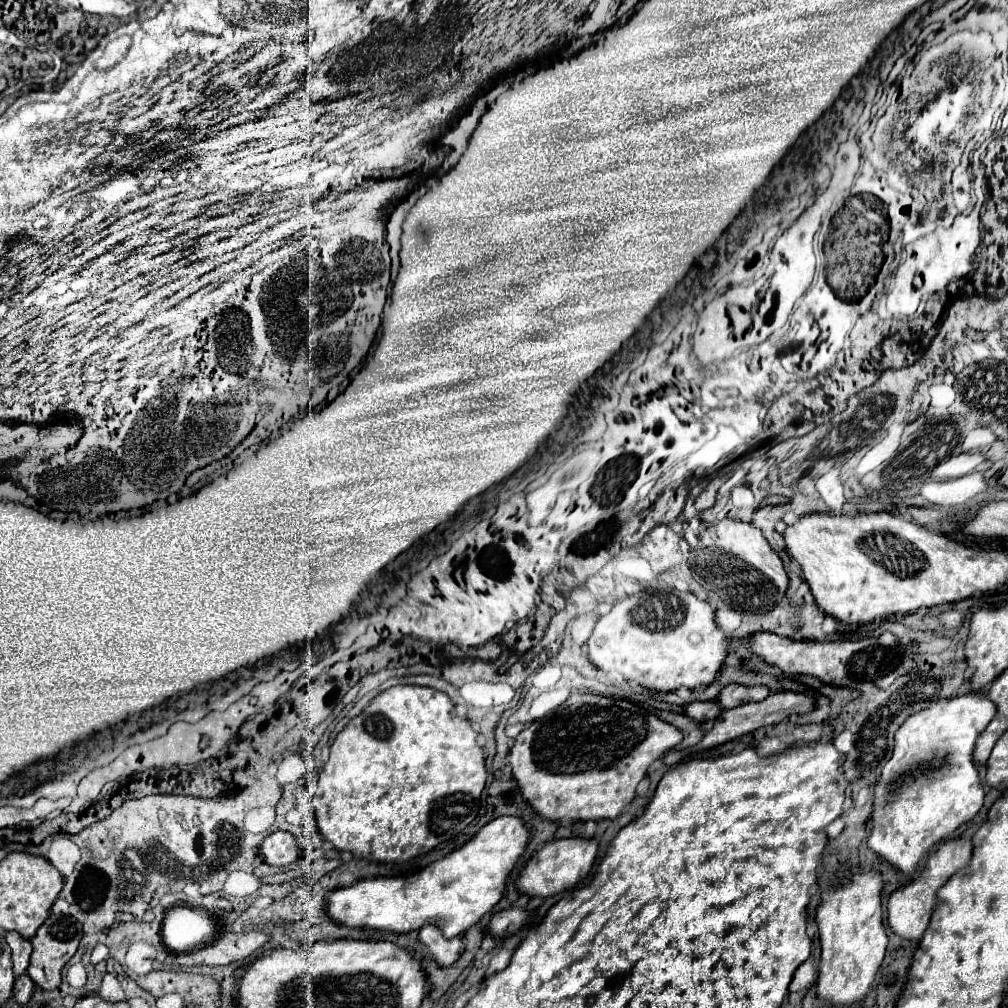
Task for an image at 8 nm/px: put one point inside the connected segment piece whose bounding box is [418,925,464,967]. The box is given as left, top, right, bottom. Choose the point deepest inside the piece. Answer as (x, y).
(444, 951)

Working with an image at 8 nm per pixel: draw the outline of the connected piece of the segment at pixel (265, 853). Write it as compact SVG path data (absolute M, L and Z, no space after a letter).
M274 831L260 845L260 855L268 865L288 865L296 861L300 853L300 845L288 831Z

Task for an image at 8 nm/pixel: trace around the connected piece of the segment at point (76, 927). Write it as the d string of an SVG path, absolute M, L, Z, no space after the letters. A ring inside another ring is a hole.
M52 913L42 923L42 927L36 931L36 935L30 939L30 943L32 943L32 955L30 955L30 965L26 969L26 973L30 975L30 979L40 989L56 989L60 985L62 967L76 953L80 939L82 939L82 925L74 917L70 917L70 915L54 915Z

